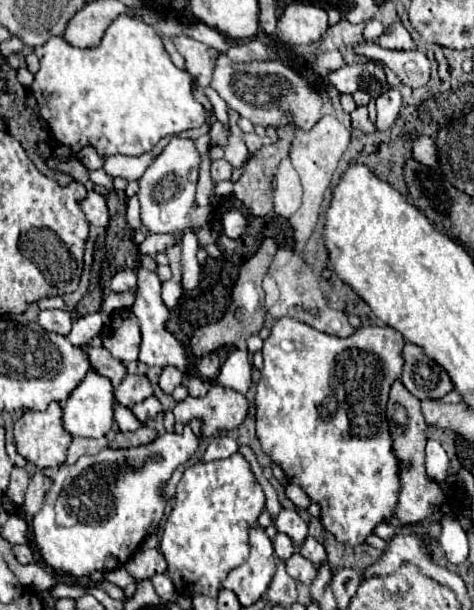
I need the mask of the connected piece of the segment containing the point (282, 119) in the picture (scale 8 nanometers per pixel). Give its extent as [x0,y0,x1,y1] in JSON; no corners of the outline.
[211,54,325,130]

